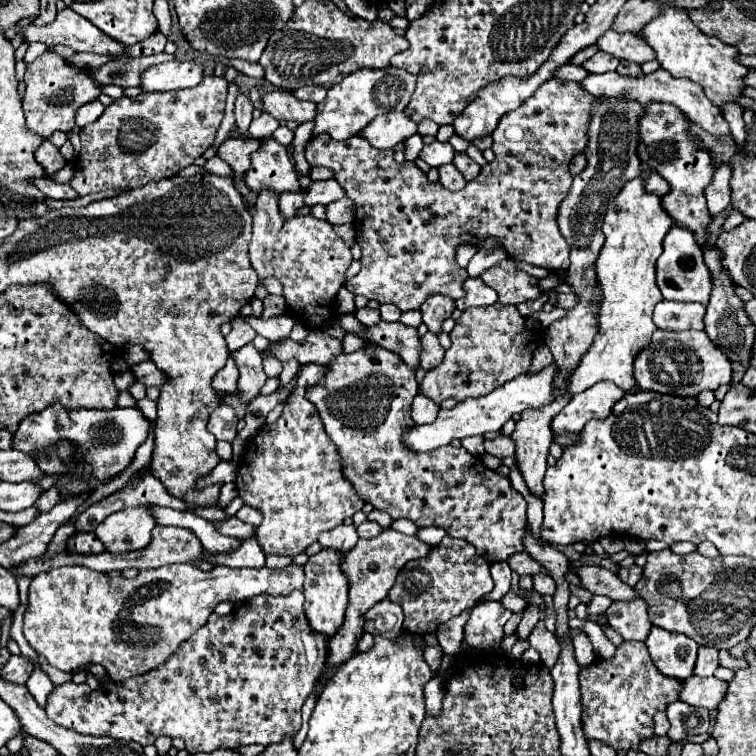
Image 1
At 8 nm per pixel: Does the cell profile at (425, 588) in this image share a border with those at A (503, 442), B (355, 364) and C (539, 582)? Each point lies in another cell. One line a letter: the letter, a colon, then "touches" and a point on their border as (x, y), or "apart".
A: apart
B: touches (471, 545)
C: apart

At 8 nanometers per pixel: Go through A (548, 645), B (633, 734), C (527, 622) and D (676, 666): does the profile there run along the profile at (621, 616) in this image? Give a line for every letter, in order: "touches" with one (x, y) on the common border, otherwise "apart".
A: apart
B: touches (635, 640)
C: apart
D: touches (649, 633)

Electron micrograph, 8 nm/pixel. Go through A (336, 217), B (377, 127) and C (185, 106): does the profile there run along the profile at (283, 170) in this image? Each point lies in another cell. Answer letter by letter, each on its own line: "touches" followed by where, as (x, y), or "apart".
A: apart
B: apart
C: apart

